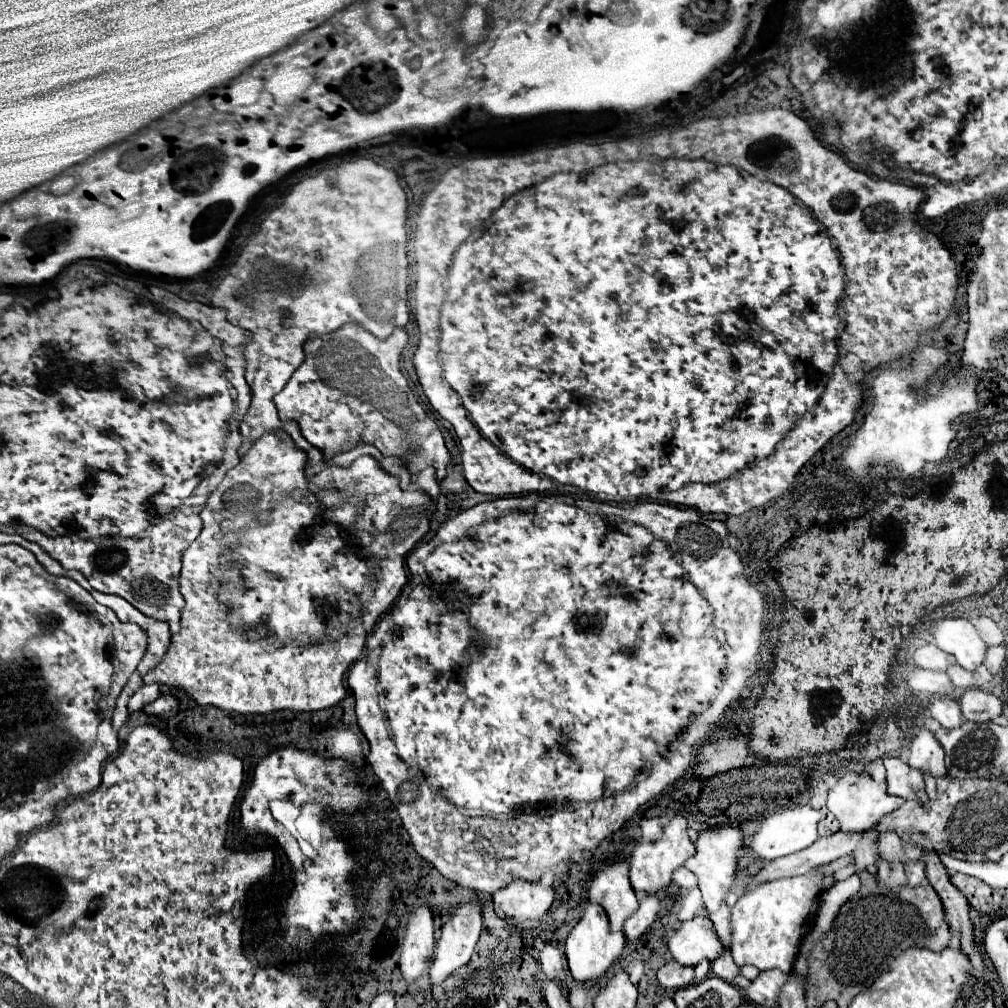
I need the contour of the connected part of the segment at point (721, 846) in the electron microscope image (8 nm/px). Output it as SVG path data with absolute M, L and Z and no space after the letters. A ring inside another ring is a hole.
M715 826L715 828L707 828L703 832L699 832L697 842L695 842L695 856L689 858L685 862L685 868L689 868L697 880L699 880L699 888L703 892L703 902L707 904L709 912L715 912L719 908L719 902L725 898L725 894L729 892L733 880L735 880L735 872L737 872L737 850L743 846L743 836L739 830L729 828L729 826Z

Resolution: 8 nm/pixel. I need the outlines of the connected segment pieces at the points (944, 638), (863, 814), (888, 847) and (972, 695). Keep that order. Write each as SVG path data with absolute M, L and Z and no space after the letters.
M943 618L931 624L933 642L955 656L965 670L975 670L985 656L985 642L967 618Z
M845 774L845 776L831 776L829 778L829 794L827 794L827 808L835 814L841 824L843 832L863 832L873 828L881 822L881 818L889 816L891 812L903 806L903 798L889 796L885 790L885 782L875 782L869 774Z
M895 830L879 834L879 852L883 860L923 860L923 850L915 844L905 844Z
M979 688L965 690L959 698L959 704L965 720L971 722L987 722L1001 714L1001 700L995 694Z

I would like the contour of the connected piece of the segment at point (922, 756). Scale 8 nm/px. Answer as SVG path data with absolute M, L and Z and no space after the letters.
M921 730L915 740L911 742L911 756L909 764L919 770L927 770L931 776L943 776L947 774L945 766L945 752L939 740L931 730Z

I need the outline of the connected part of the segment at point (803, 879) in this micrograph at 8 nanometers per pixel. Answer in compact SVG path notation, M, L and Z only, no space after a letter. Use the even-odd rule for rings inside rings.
M811 870L809 874L803 874L803 876L779 878L779 880L773 880L773 882L765 882L757 888L745 892L737 900L737 904L731 908L731 956L733 956L735 964L737 966L753 964L761 972L773 970L773 968L781 970L783 974L791 972L793 964L795 964L795 958L799 954L801 940L811 930L809 916L811 916L811 910L817 912L819 896L821 896L821 872L819 870Z

